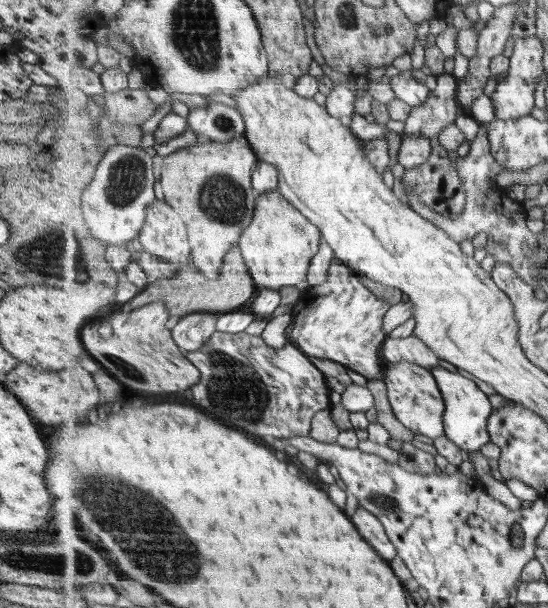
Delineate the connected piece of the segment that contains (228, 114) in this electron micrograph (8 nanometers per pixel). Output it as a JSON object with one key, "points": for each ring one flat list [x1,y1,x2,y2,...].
{"points":[[209,102,190,109,187,118,197,136,208,136,211,141,226,143,237,136,245,137,244,116,234,107,222,103]]}

